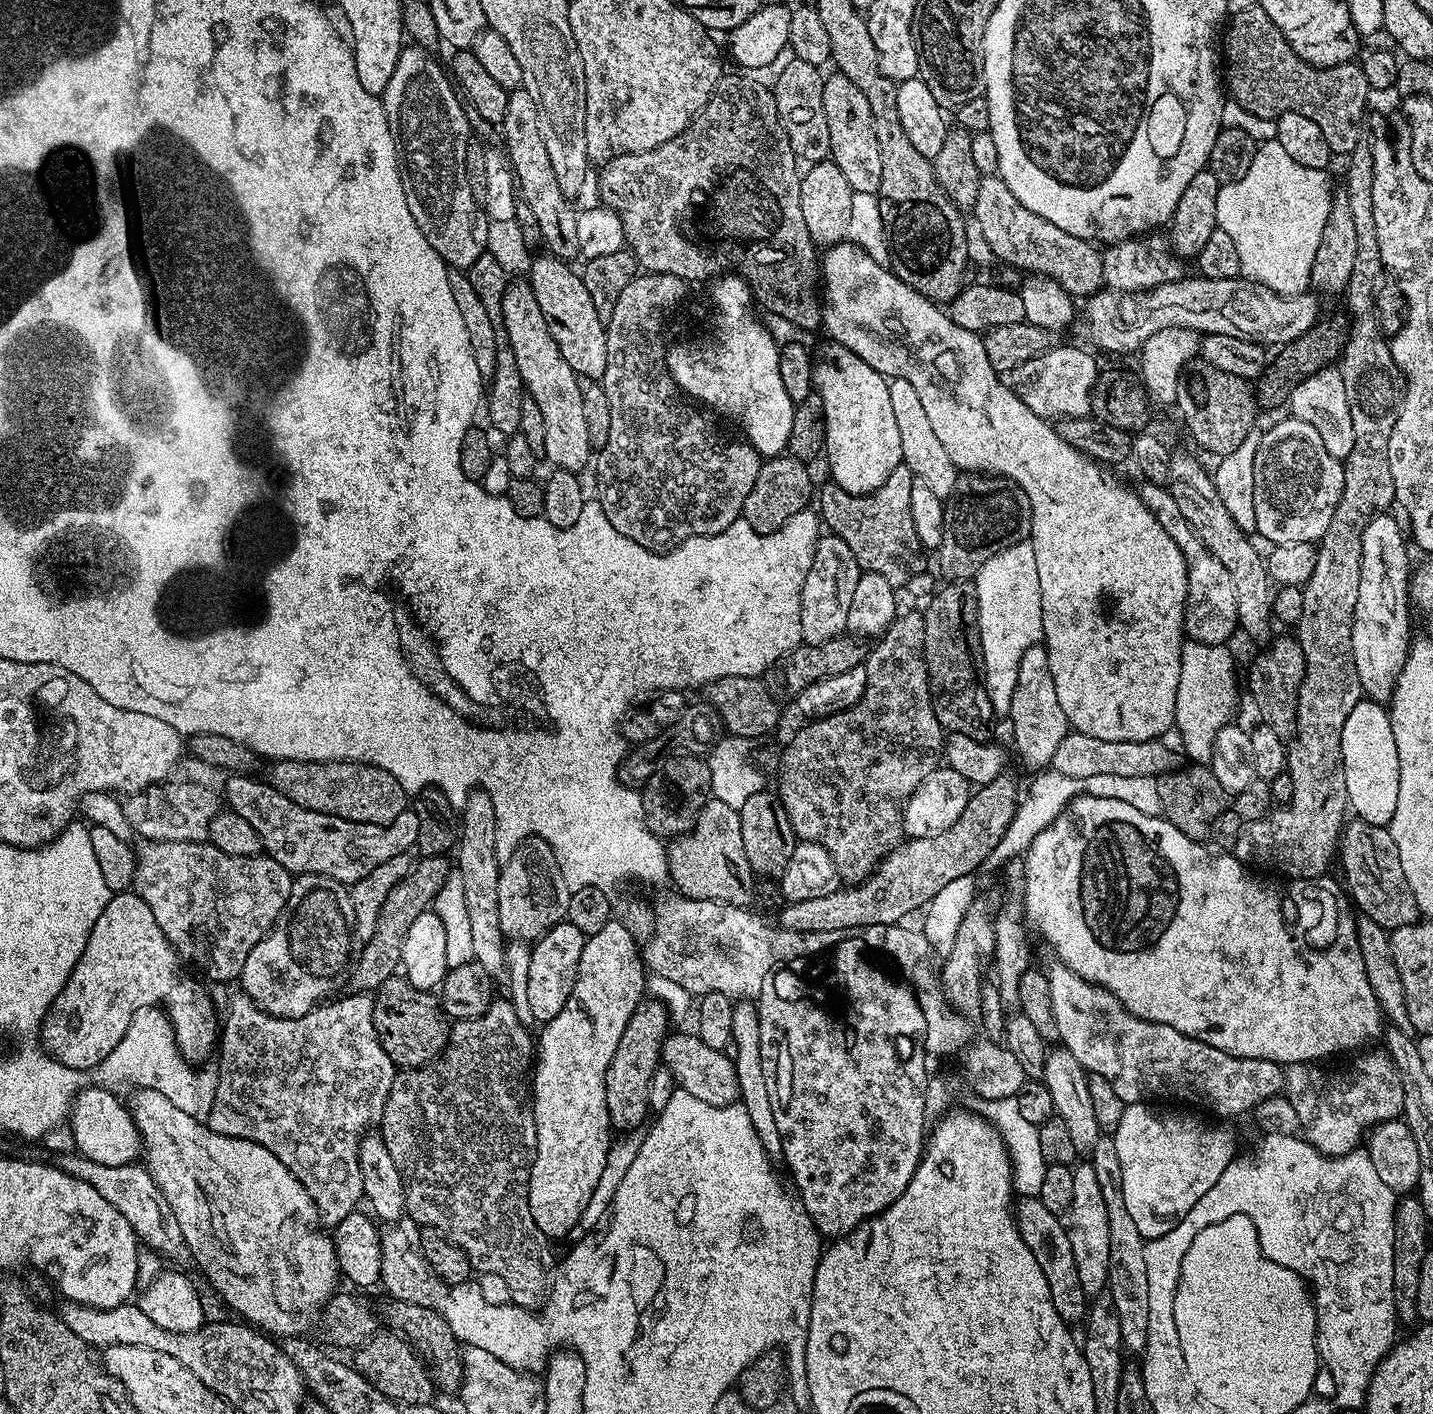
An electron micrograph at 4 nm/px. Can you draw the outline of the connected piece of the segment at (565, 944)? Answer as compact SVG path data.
M561 922L531 945L526 1002L530 1002L533 1021L546 1022L554 1018L554 1014L558 1014L562 1006L566 1006L566 998L570 998L570 990L574 990L574 982L578 978L578 962L582 958L585 939L578 926Z

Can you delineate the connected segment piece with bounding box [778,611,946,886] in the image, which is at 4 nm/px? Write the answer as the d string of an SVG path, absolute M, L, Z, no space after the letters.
M901 611L893 620L884 635L875 641L876 645L871 645L867 660L864 661L866 670L866 690L862 698L853 708L846 712L839 712L833 716L827 716L821 720L808 720L805 728L800 728L792 736L792 741L784 748L784 757L780 760L780 789L778 795L786 814L790 818L790 826L796 832L801 841L809 840L818 846L822 846L830 854L834 866L838 870L841 881L845 885L851 886L865 880L871 872L876 871L876 867L882 860L891 854L897 846L905 839L904 835L904 802L918 790L921 782L927 778L935 768L941 767L942 753L946 733L941 728L938 718L934 714L932 705L932 692L928 689L928 667L924 661L924 643L926 642L926 626L923 615L917 612Z

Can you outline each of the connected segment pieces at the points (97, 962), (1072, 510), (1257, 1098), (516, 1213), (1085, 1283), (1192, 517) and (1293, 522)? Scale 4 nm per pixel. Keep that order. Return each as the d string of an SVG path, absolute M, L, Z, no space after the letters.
M129 890L127 892L117 892L110 898L110 902L106 902L106 910L102 910L102 915L98 917L98 922L94 922L94 930L90 930L90 938L86 942L86 950L82 950L82 958L78 958L78 962L74 966L74 970L72 971L72 976L69 978L69 980L66 982L66 986L62 990L62 994L58 994L58 998L54 998L54 1002L51 1004L50 1007L48 1007L48 1017L44 1020L44 1026L40 1030L39 1039L42 1041L42 1047L45 1052L48 1053L49 1056L52 1057L53 1060L57 1060L58 1062L62 1062L62 1066L66 1066L67 1068L72 1068L78 1073L81 1074L87 1074L91 1073L93 1070L95 1070L102 1061L108 1055L110 1054L110 1050L114 1050L114 1046L118 1046L118 1042L122 1042L122 1038L126 1034L126 1030L130 1026L130 1022L132 1019L135 1018L136 1013L138 1013L138 1010L140 1010L142 1007L157 1007L159 1006L163 1011L166 1013L168 1021L172 1024L172 1035L176 1037L176 1047L180 1049L180 1053L182 1056L184 1056L185 1059L188 1060L195 1060L194 1058L204 1058L211 1054L213 1055L214 1049L217 1047L218 1044L218 1033L221 1031L222 1024L221 1021L218 1019L218 1012L216 1016L216 1004L214 1001L212 1001L212 996L210 993L207 992L206 989L203 988L202 985L199 984L198 981L195 980L197 977L195 975L187 976L186 973L183 972L182 969L182 961L179 956L176 955L176 952L174 949L170 946L170 942L166 938L166 934L162 934L162 930L158 926L158 922L154 922L154 914L150 911L150 906L146 906L146 902L142 902L142 898L140 896L137 896L135 891Z
M841 242L833 244L822 256L822 307L824 319L823 331L828 331L835 343L846 346L846 350L854 350L862 362L874 366L885 378L901 376L914 386L922 407L930 421L930 427L935 436L942 441L946 454L950 454L950 462L954 462L957 469L972 474L977 470L998 470L999 475L1006 476L1015 484L1024 487L1024 493L1030 498L1032 507L1032 530L1030 539L1034 546L1034 558L1038 565L1038 590L1042 594L1042 630L1044 631L1043 646L1048 651L1050 662L1050 678L1054 678L1054 691L1058 694L1058 703L1066 713L1069 725L1082 734L1090 734L1090 738L1098 738L1102 742L1146 742L1159 740L1165 734L1173 731L1176 722L1176 691L1178 690L1178 674L1180 673L1180 651L1186 643L1184 634L1184 603L1188 593L1188 567L1182 550L1174 543L1174 538L1162 530L1158 518L1150 514L1150 510L1142 502L1139 491L1135 487L1127 488L1120 484L1115 471L1106 470L1105 465L1098 460L1091 460L1084 452L1079 452L1070 446L1070 442L1062 442L1055 427L1049 421L1043 420L1026 402L1022 402L1017 389L1007 388L1001 377L990 366L990 358L986 358L986 346L981 333L962 330L958 322L954 322L947 311L936 301L918 294L902 278L892 273L891 267L874 259L865 248L855 242Z
M1052 962L1052 965L1046 968L1046 975L1050 982L1050 1002L1054 1002L1054 1022L1058 1022L1059 1043L1066 1050L1070 1050L1070 1054L1074 1054L1074 1058L1078 1058L1078 1062L1083 1066L1085 1072L1093 1076L1106 1078L1106 1082L1110 1082L1110 1086L1114 1086L1118 1098L1122 1098L1122 1102L1126 1106L1152 1102L1155 1096L1169 1096L1170 1099L1181 1100L1184 1104L1197 1104L1198 1107L1213 1112L1216 1115L1213 1117L1224 1118L1220 1116L1240 1116L1243 1112L1244 1115L1251 1113L1252 1109L1257 1108L1263 1100L1277 1095L1284 1087L1284 1068L1281 1065L1269 1060L1259 1060L1258 1058L1238 1058L1234 1054L1226 1054L1226 1050L1214 1050L1214 1046L1210 1046L1206 1042L1198 1042L1198 1038L1190 1038L1186 1034L1174 1030L1174 1026L1166 1026L1165 1024L1138 1018L1127 1012L1122 1006L1122 1002L1118 1002L1118 998L1114 998L1114 994L1110 994L1105 988L1098 987L1097 984L1091 984L1089 980L1082 979L1077 972L1071 972L1065 964Z
M508 998L493 999L491 1006L481 1016L475 1016L469 1020L456 1020L450 1028L448 1046L439 1058L430 1064L425 1064L423 1068L397 1071L390 1094L386 1098L384 1114L380 1117L378 1132L384 1138L386 1150L390 1150L390 1158L394 1158L394 1166L398 1166L398 1174L402 1174L404 1193L408 1203L407 1215L423 1227L438 1230L447 1240L458 1245L467 1254L477 1273L499 1274L510 1286L513 1304L517 1304L519 1308L539 1310L543 1308L544 1301L550 1295L550 1273L554 1268L554 1260L552 1264L552 1248L548 1245L551 1244L549 1237L544 1236L542 1230L538 1230L534 1222L534 1214L530 1214L528 1201L530 1170L536 1157L538 1134L532 1109L534 1036L524 1028L527 1028L525 1021L518 1018L516 1007Z
M1080 1162L1072 1168L1074 1174L1074 1202L1066 1213L1066 1227L1070 1246L1074 1250L1074 1262L1078 1265L1078 1282L1089 1294L1100 1294L1108 1283L1110 1266L1110 1222L1106 1216L1106 1201L1098 1186L1098 1177L1091 1163Z
M1172 452L1172 460L1168 463L1168 493L1178 502L1186 522L1202 538L1202 542L1230 570L1230 579L1234 581L1234 590L1238 597L1239 627L1248 636L1256 640L1267 641L1268 623L1273 623L1272 598L1273 585L1268 579L1268 566L1265 557L1251 544L1249 533L1243 532L1230 518L1230 510L1222 506L1222 502L1213 494L1212 472L1204 469L1190 453Z
M1289 415L1288 420L1280 420L1273 428L1263 429L1258 442L1258 454L1254 458L1254 518L1256 532L1275 546L1286 542L1302 542L1316 544L1330 525L1342 496L1344 482L1343 463L1330 450L1326 450L1322 434L1310 426L1310 422L1302 422L1297 416Z

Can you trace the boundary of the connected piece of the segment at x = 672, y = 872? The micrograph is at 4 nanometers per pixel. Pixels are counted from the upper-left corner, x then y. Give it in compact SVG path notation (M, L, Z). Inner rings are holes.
M710 798L702 806L696 819L696 825L690 832L675 837L667 845L668 880L675 891L686 899L712 899L718 903L733 904L736 901L736 828L742 828L742 822L736 824L740 817L739 811L725 802Z

